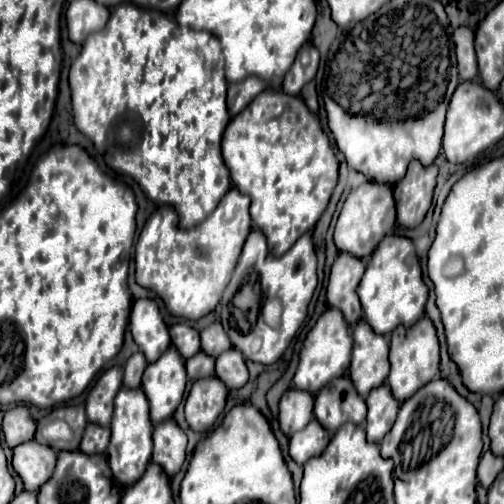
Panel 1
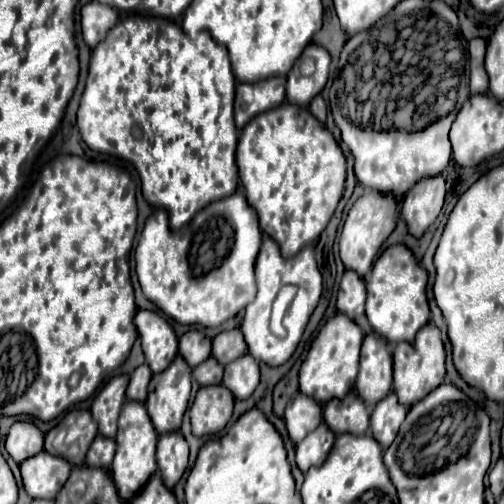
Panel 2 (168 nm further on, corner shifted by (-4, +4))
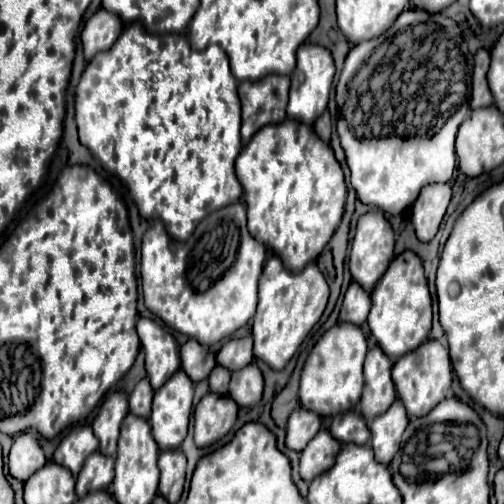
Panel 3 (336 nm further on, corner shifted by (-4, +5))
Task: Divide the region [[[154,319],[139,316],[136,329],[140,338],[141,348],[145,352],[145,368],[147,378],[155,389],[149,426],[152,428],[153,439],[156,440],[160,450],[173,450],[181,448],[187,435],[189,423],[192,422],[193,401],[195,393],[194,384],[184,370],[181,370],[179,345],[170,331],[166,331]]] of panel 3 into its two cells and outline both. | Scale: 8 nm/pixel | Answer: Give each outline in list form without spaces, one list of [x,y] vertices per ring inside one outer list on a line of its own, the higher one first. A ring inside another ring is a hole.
[[[139,316],[136,329],[145,352],[147,378],[155,390],[164,386],[172,374],[181,370],[179,345],[170,331],[154,319]]]
[[[177,370],[163,387],[155,390],[148,420],[149,426],[152,428],[153,439],[156,440],[157,446],[160,446],[160,450],[181,448],[189,423],[192,422],[194,386],[184,370]]]

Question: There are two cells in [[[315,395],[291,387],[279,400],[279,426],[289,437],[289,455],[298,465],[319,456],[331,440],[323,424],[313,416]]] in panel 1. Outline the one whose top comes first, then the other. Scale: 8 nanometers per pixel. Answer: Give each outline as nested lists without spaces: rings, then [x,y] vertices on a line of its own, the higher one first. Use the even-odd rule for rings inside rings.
[[[291,387],[279,400],[279,426],[288,437],[307,426],[313,416],[315,395]]]
[[[312,418],[307,426],[289,436],[289,455],[298,465],[304,465],[312,456],[319,456],[331,440],[331,435],[319,420]]]

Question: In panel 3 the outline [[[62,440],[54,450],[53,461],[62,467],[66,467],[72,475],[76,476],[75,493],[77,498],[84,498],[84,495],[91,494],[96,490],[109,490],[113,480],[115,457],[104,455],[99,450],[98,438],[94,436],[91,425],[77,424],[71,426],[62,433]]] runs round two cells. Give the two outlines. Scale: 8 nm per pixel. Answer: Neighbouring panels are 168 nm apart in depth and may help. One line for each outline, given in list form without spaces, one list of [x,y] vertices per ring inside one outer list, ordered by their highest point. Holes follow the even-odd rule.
[[[77,424],[62,433],[62,440],[54,450],[53,461],[66,467],[72,475],[79,475],[84,460],[99,450],[98,438],[91,425]]]
[[[100,450],[93,451],[84,460],[83,467],[76,477],[75,493],[77,498],[96,490],[109,490],[113,480],[115,457],[104,455]]]

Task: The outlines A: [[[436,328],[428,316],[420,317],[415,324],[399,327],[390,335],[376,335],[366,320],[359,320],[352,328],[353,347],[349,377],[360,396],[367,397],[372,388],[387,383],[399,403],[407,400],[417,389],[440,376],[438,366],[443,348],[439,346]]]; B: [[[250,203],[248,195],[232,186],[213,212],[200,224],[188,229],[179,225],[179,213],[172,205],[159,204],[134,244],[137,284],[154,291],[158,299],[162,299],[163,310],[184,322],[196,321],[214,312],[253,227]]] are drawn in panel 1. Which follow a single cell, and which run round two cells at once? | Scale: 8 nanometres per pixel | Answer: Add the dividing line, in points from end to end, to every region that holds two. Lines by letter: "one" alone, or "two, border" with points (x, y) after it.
A: two, border (390, 335), (388, 337), (389, 367), (386, 376), (387, 382)
B: one

